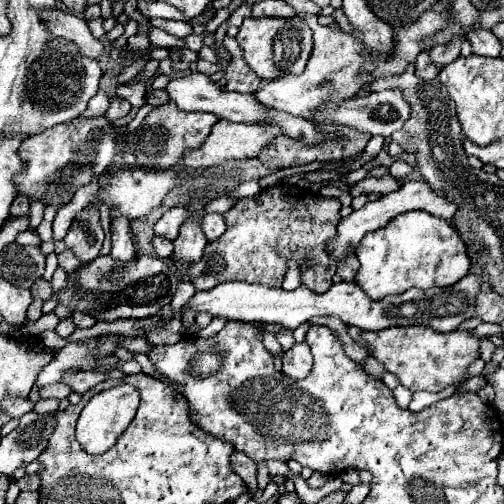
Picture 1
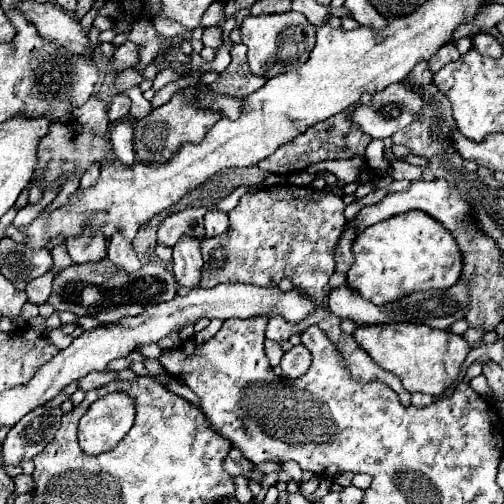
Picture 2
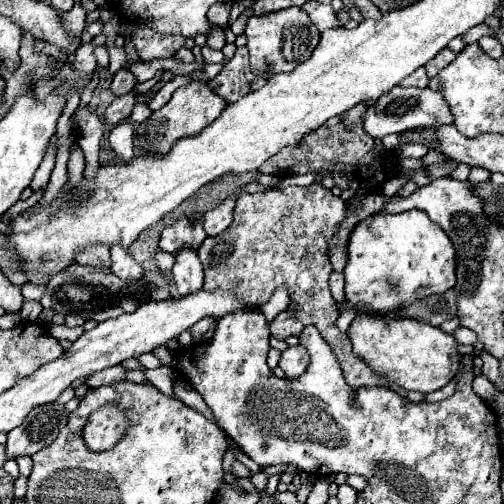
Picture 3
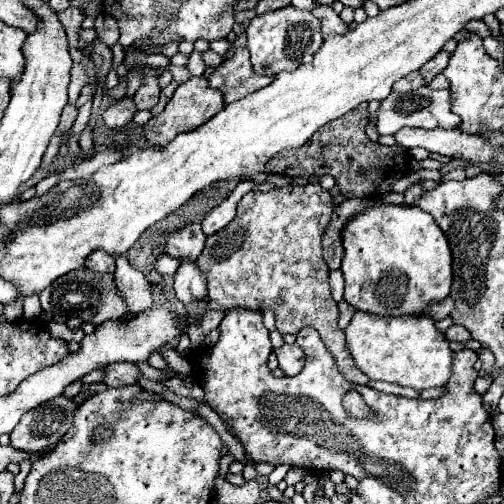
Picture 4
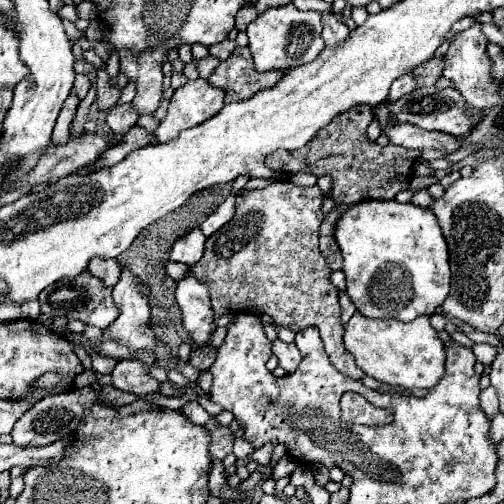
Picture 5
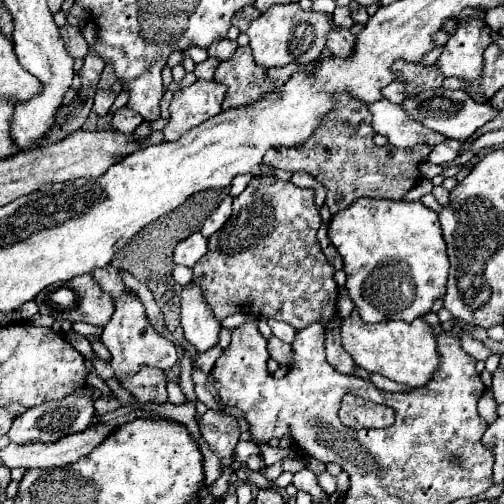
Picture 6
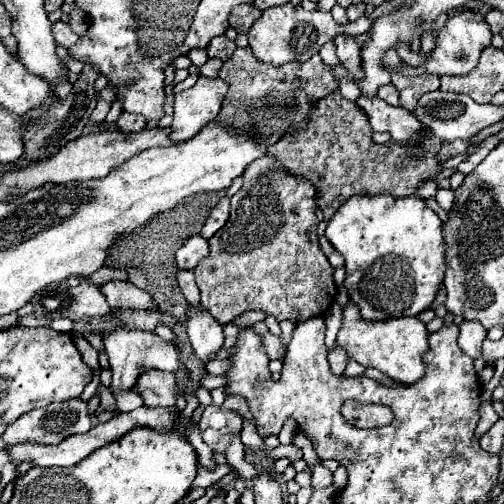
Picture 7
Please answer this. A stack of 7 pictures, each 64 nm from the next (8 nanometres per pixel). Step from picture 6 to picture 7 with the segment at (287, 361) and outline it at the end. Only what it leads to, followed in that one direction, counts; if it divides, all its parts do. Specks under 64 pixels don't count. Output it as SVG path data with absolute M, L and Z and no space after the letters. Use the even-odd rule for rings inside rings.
M266 332L266 334L262 336L262 344L264 344L266 354L268 354L270 360L284 360L284 356L286 356L286 348L282 346L282 342L280 342L278 336Z

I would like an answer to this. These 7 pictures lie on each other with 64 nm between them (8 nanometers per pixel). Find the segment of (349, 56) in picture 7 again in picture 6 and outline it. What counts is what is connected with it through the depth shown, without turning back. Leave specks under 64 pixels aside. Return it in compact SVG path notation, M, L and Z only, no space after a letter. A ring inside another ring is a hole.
M332 24L330 32L326 34L326 48L334 54L334 56L342 56L344 52L348 52L348 48L352 48L352 32L348 28L336 26Z

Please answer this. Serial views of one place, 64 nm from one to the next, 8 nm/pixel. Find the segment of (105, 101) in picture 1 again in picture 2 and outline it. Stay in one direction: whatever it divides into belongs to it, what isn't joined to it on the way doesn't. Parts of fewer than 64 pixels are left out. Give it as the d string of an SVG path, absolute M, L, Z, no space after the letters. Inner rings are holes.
M91 96L89 100L74 112L74 118L80 124L88 124L94 132L104 134L108 130L107 107L103 101L95 96Z

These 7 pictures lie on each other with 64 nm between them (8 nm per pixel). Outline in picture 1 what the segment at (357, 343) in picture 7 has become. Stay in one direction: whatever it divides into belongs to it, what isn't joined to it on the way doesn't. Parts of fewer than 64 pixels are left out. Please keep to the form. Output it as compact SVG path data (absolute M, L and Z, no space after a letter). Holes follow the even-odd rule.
M424 326L362 332L362 338L374 348L374 358L380 360L388 372L396 374L402 386L406 386L410 392L416 392L416 390L440 392L446 386L462 382L468 374L468 366L480 356L480 344L484 340L470 330L440 334Z

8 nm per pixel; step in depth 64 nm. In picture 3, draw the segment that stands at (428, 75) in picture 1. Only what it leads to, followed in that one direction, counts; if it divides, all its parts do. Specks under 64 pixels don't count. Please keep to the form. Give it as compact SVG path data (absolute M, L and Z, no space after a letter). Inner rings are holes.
M418 68L416 72L412 72L412 76L408 76L406 80L402 80L402 86L416 86L416 88L426 88L430 82L430 78L426 76L424 68Z

